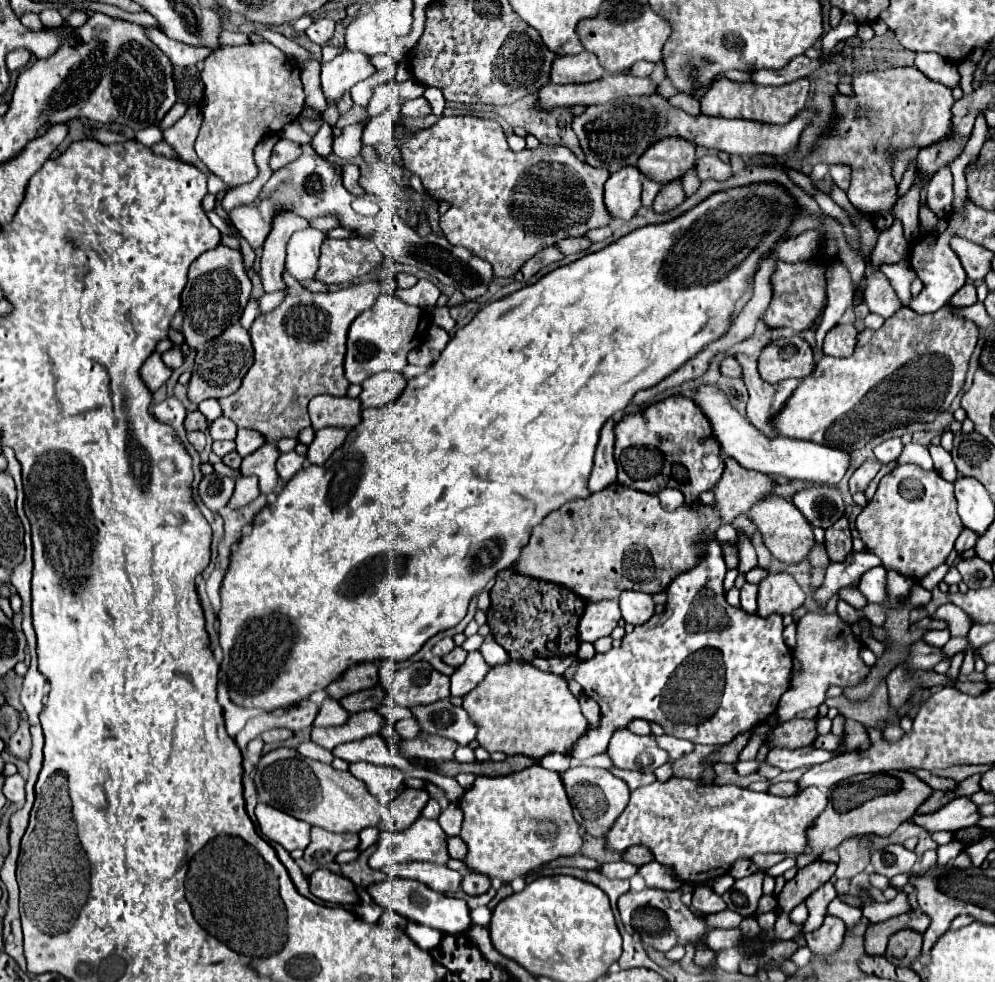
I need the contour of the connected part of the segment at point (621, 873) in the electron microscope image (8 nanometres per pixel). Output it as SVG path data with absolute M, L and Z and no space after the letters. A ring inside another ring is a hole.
M610 862L610 864L600 864L598 870L608 878L632 878L638 868L628 862Z

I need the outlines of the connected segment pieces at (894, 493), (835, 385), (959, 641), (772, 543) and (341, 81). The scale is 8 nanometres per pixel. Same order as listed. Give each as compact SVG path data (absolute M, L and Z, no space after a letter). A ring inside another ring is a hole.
M906 464L886 474L874 498L856 518L856 530L868 552L876 554L888 570L894 570L910 580L922 580L930 570L946 562L954 550L954 542L964 530L954 504L954 486L936 470L922 470ZM904 490L924 490L920 500L906 500Z
M904 306L894 316L890 316L880 330L866 328L860 332L852 356L824 356L816 364L816 370L806 376L806 380L802 380L802 384L786 400L782 412L778 412L770 424L778 436L810 440L842 450L858 450L886 430L906 426L910 422L932 422L940 412L950 408L952 400L962 390L976 344L976 324L954 316L946 306L932 314L918 314Z
M950 638L948 640L948 644L942 648L942 652L948 656L948 658L952 658L956 652L966 652L966 660L972 660L972 654L974 654L974 650L968 646L968 640L966 638Z
M768 496L766 500L762 500L754 508L750 508L746 514L756 522L758 530L762 532L766 548L780 562L798 564L798 562L802 562L802 560L806 560L810 556L810 550L816 544L814 534L812 534L812 526L802 516L802 512L798 512L798 508L790 500L784 500L784 498L778 498L778 496Z
M344 50L332 62L322 64L322 90L326 98L338 106L344 92L348 92L360 80L372 76L376 68L368 62L368 56L362 52Z

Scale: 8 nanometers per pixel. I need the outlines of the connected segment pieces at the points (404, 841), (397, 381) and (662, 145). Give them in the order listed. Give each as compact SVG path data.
M420 816L406 830L400 830L400 832L382 832L380 834L380 846L370 856L368 864L374 870L382 870L384 866L388 866L392 862L412 862L412 860L418 860L418 862L434 862L434 864L446 864L450 860L448 844L446 844L446 834L440 828L438 820L428 820L428 818Z
M378 372L362 382L360 402L364 408L370 406L386 406L396 400L406 388L406 378L400 372Z
M668 136L656 144L650 144L650 148L646 148L646 152L638 158L636 166L644 176L666 184L684 176L694 162L694 144L676 136Z

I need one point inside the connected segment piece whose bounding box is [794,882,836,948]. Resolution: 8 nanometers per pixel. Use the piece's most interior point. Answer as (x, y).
(817, 902)

